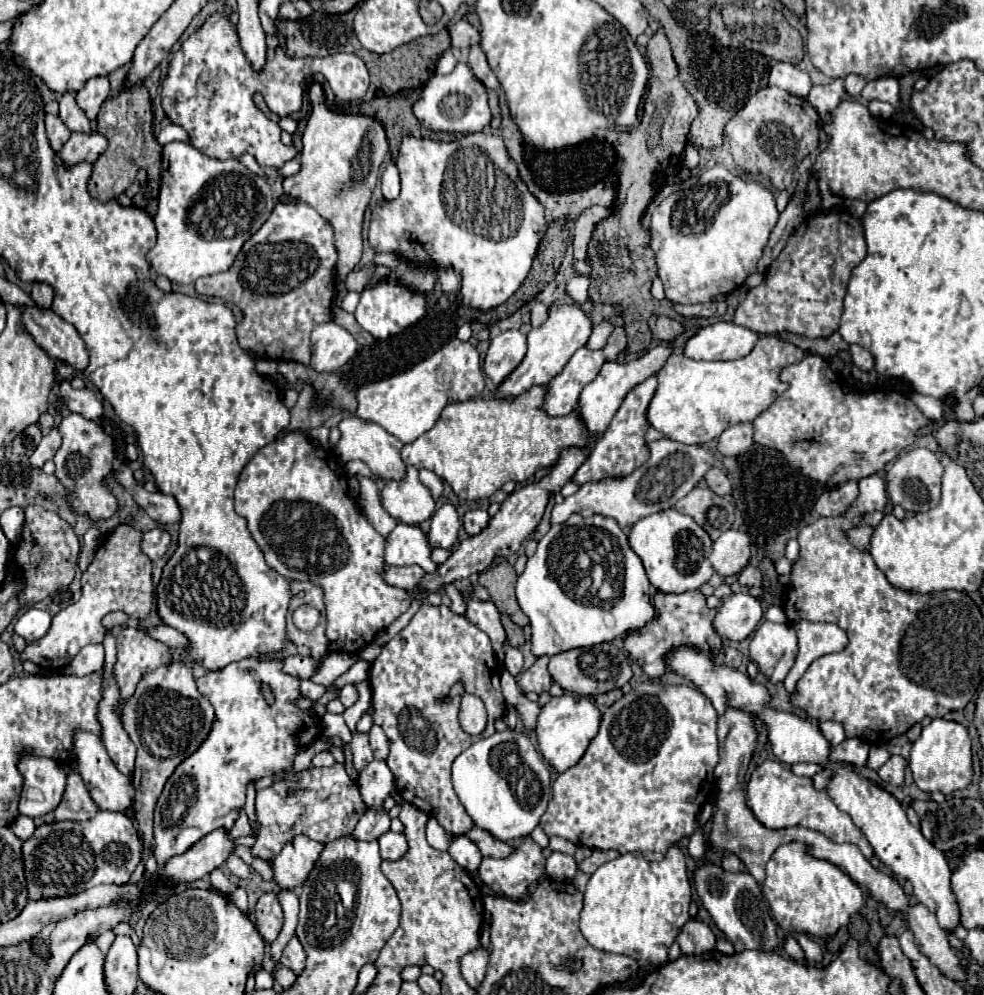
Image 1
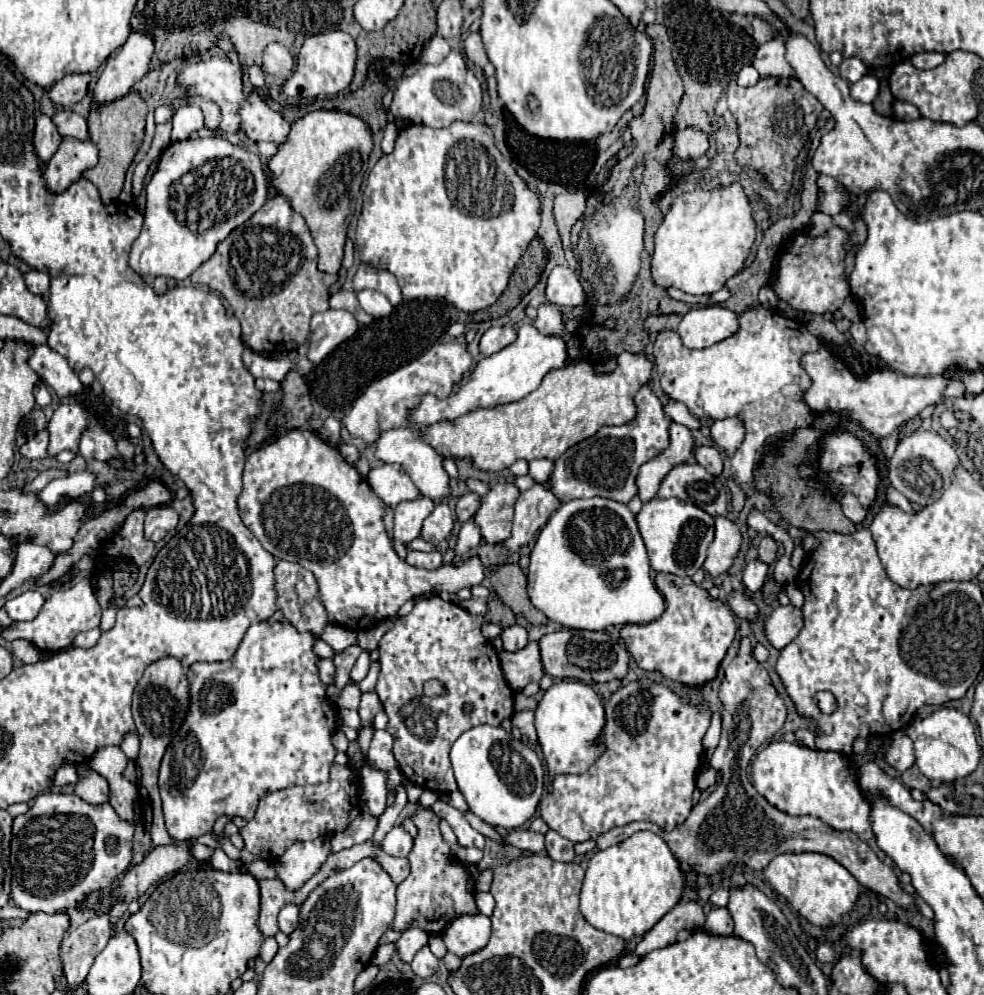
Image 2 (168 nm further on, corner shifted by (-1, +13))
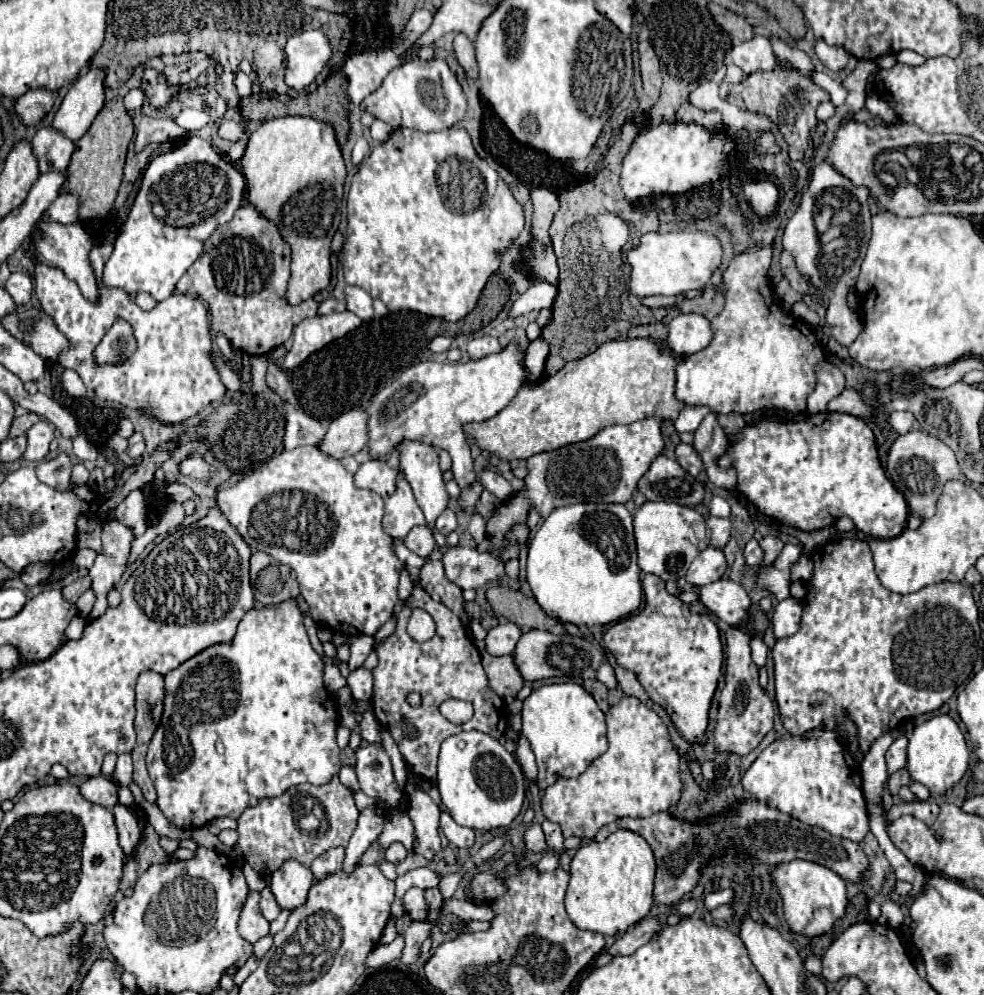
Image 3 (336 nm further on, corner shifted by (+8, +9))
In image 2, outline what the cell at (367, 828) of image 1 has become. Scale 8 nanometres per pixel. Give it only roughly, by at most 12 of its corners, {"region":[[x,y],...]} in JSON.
{"region":[[362,811],[332,837],[332,851],[372,839],[378,817]]}

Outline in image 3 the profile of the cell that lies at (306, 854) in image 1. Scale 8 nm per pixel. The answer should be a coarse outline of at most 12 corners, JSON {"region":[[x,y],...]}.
{"region":[[289,859],[271,877],[281,909],[307,901],[313,885],[309,867]]}

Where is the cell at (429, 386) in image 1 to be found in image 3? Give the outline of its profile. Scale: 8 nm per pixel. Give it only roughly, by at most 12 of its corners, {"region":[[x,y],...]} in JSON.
{"region":[[351,409],[317,445],[333,459],[367,445],[367,413]]}

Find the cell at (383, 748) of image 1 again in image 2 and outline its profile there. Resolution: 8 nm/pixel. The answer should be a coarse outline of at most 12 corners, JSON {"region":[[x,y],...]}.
{"region":[[374,731],[366,761],[388,771],[388,789],[404,779],[394,755],[392,735]]}

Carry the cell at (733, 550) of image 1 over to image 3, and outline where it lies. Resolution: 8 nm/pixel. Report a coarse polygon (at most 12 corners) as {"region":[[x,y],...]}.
{"region":[[707,547],[691,563],[685,579],[693,587],[721,579],[723,551]]}

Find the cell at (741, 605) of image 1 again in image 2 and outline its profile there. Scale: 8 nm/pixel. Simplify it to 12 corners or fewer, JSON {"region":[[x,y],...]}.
{"region":[[750,561],[742,575],[750,593],[764,585],[768,565]]}

